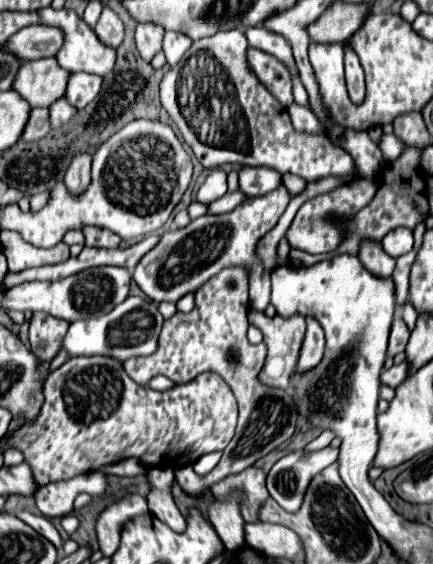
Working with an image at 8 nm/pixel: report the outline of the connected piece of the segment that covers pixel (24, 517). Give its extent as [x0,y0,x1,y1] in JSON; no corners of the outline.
[16,512,62,548]

